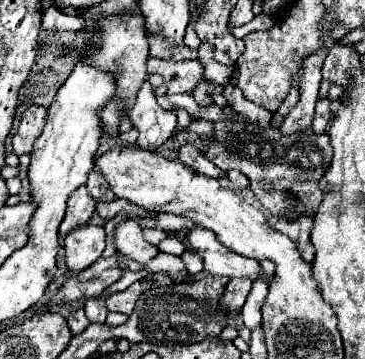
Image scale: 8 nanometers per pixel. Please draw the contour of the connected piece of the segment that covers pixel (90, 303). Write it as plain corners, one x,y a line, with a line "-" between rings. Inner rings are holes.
99,295
99,297
87,297
85,301
85,315
91,323
105,323
105,317
107,317
107,307
105,307
105,301
107,297

